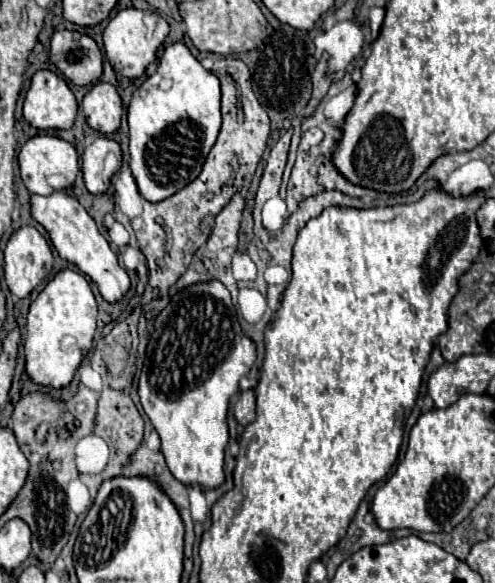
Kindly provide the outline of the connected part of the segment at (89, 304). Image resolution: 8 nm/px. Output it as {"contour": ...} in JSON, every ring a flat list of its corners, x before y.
{"contour":[[61,269,37,295,27,313,27,335,23,343,27,373,41,385,51,385,55,389,69,385,77,365,93,343,95,323,97,303,87,279,73,269]]}

